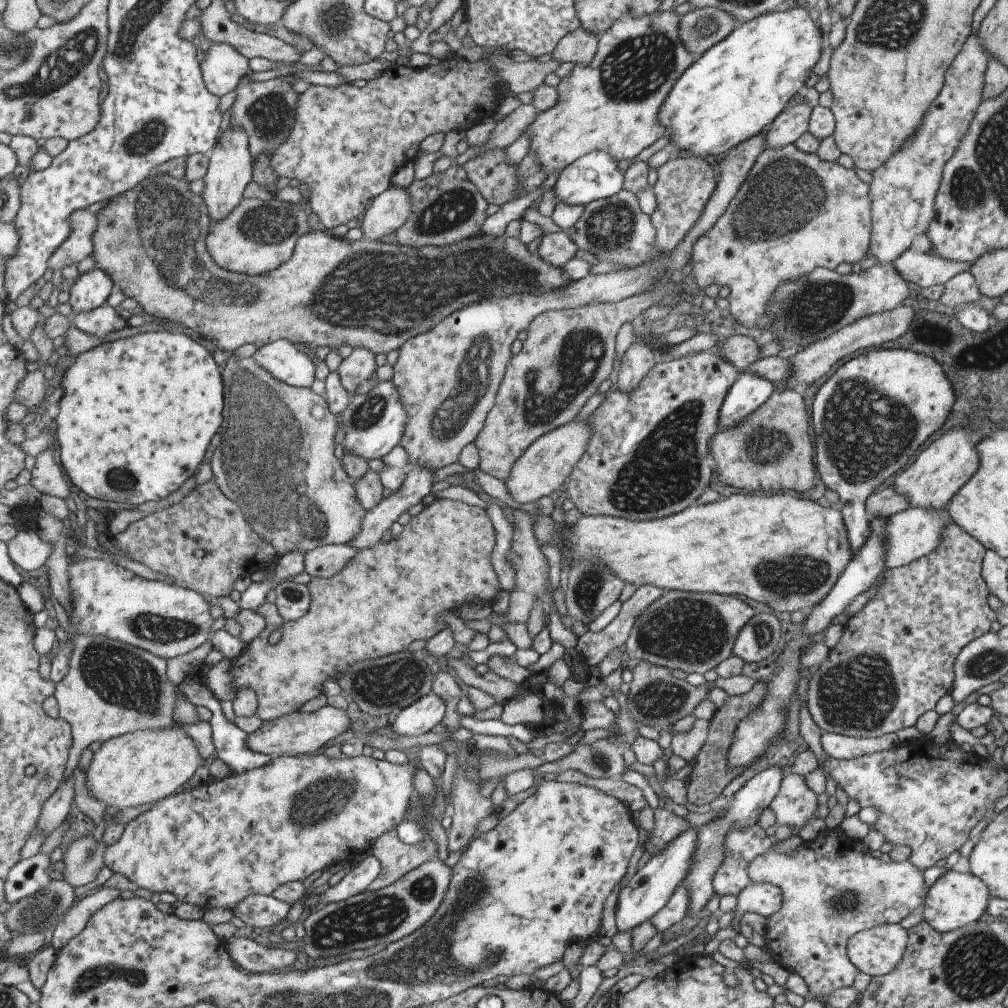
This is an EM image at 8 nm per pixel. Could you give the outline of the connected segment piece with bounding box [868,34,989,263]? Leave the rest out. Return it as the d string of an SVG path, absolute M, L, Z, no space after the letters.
M970 35L955 56L955 59L949 64L944 73L944 84L935 100L927 106L923 112L923 118L919 126L913 130L911 136L903 140L899 150L895 150L873 174L869 182L869 199L871 202L871 234L868 248L878 263L891 263L899 254L908 250L915 236L925 234L927 226L933 218L933 202L935 201L935 192L939 187L941 180L941 170L947 158L955 152L959 140L967 132L967 126L975 114L975 108L979 106L982 100L982 87L984 84L984 73L986 72L987 58L984 49L979 45L976 35Z

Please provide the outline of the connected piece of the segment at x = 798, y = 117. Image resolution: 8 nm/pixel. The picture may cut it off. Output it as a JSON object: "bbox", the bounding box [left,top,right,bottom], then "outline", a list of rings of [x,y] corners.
{"bbox":[765,100,812,148],"outline":[[[805,100],[797,105],[786,105],[766,127],[765,146],[768,148],[783,148],[793,145],[806,131],[812,108]]]}

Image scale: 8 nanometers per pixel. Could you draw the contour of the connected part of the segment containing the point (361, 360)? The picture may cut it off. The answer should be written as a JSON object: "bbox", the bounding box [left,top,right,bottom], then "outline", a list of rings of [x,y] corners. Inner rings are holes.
{"bbox":[337,347,376,397],"outline":[[[362,347],[352,348],[351,353],[340,361],[337,370],[340,384],[349,397],[353,396],[361,383],[370,378],[376,368],[371,351]]]}

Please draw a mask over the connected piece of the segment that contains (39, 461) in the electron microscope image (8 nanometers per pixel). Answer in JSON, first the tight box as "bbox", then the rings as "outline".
{"bbox":[31,445,73,498],"outline":[[[53,445],[45,450],[45,453],[35,457],[34,469],[31,472],[31,485],[41,494],[60,498],[70,498],[73,490],[70,489],[68,481],[65,480],[64,470],[57,460],[53,458]]]}

